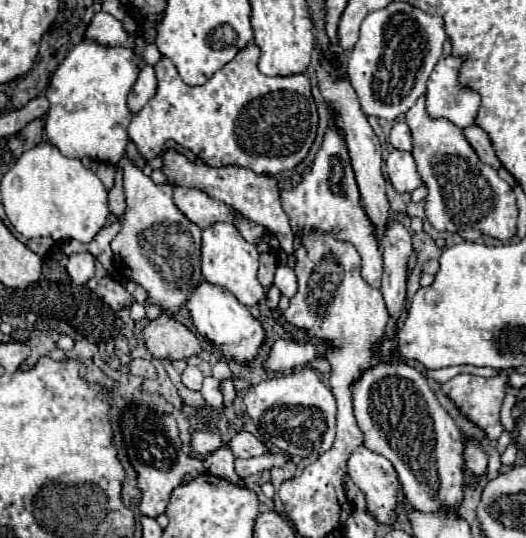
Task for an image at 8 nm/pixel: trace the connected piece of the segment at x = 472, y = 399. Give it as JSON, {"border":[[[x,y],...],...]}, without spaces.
{"border":[[[504,373],[490,377],[490,379],[474,377],[474,375],[456,375],[442,385],[442,393],[446,393],[448,399],[460,409],[460,413],[464,417],[468,417],[474,425],[478,425],[486,433],[488,439],[496,441],[500,437],[500,433],[504,431],[502,423],[500,423],[500,407],[502,407],[504,393],[506,393],[504,379],[506,379]]]}

